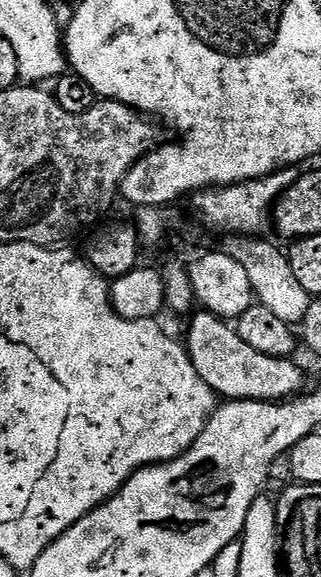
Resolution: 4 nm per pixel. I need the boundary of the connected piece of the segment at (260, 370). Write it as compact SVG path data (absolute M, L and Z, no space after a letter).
M207 310L198 312L188 324L186 351L202 382L206 382L206 386L210 386L217 397L283 402L305 387L304 372L295 364L295 359L258 354L258 350L253 350L251 346L246 346L246 342L242 342L231 323Z

